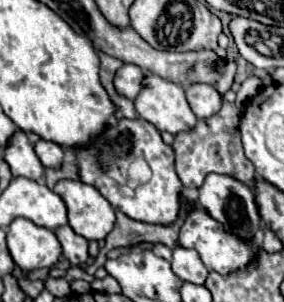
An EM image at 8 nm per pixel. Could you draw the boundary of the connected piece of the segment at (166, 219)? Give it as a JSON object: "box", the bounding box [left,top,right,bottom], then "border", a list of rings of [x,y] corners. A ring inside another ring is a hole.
{"box":[75,119,183,225],"border":[[[145,119],[109,121],[109,127],[103,137],[95,139],[91,147],[77,149],[75,153],[79,157],[81,181],[97,187],[113,207],[119,207],[131,219],[157,225],[171,225],[177,221],[181,209],[183,183],[175,173],[173,149],[163,143],[155,125],[147,123]],[[123,157],[127,157],[127,163]],[[135,161],[145,161],[151,171],[151,177],[137,187],[131,181],[131,167]]]}

